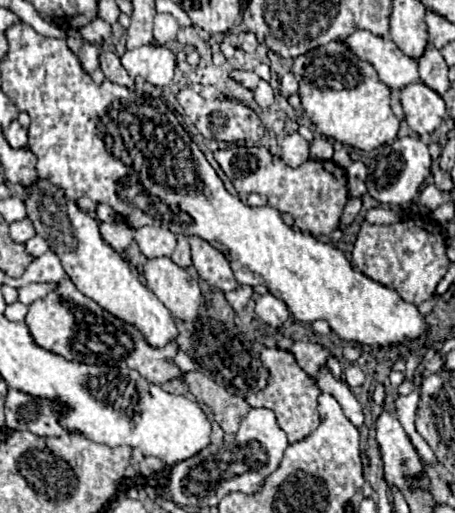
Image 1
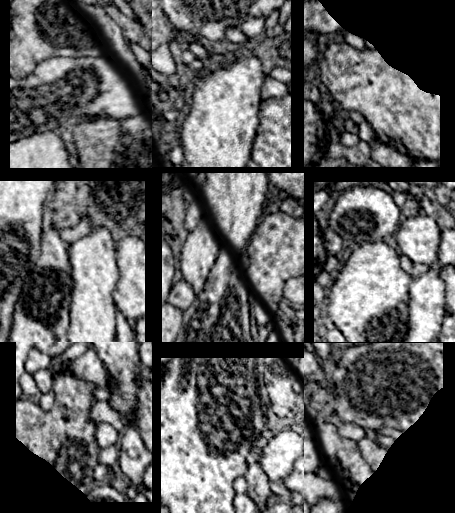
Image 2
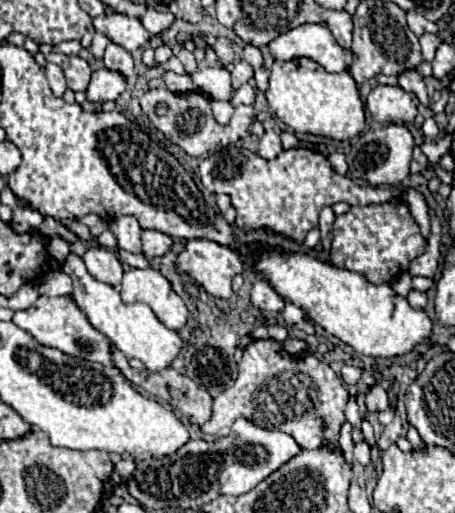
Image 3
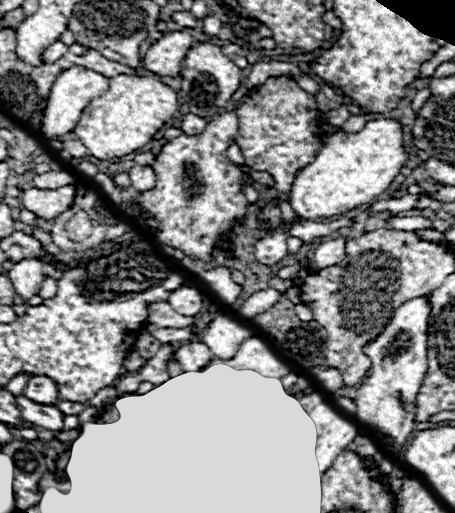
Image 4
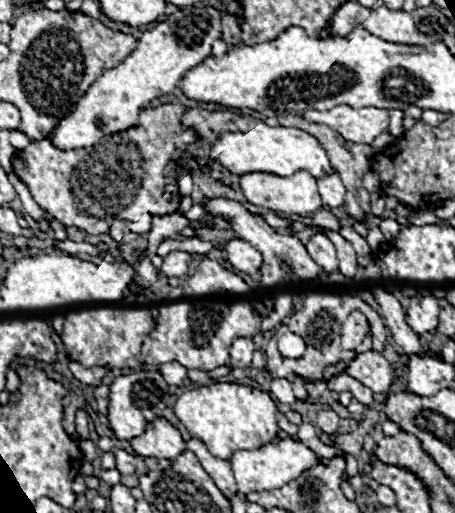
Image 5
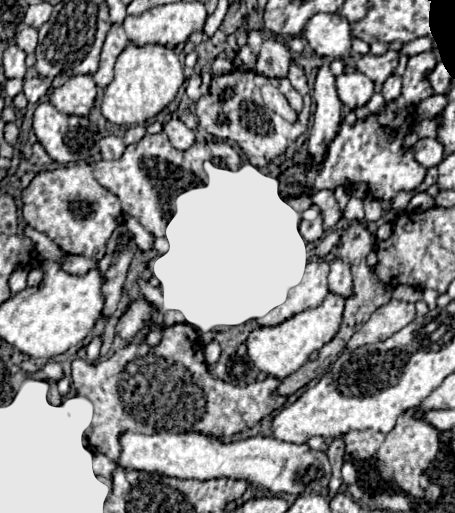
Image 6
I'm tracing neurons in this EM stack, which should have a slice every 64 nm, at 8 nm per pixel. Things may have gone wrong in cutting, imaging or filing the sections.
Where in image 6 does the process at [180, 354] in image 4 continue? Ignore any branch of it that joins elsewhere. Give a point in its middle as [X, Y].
[339, 281]

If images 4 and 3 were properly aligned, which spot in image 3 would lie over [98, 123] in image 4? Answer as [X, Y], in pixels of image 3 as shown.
[294, 81]

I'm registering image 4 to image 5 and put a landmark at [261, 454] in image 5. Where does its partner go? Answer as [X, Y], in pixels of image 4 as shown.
[79, 106]

